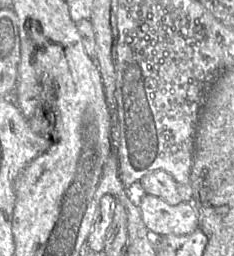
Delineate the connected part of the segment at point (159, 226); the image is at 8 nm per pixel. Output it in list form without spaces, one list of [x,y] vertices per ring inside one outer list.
[[[153,195],[139,196],[143,223],[153,236],[188,235],[198,229],[198,213],[190,202],[170,205]]]

